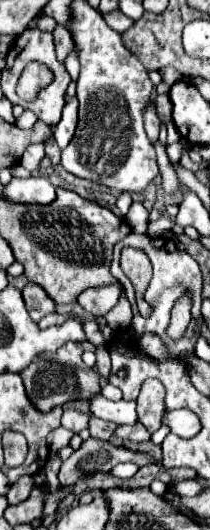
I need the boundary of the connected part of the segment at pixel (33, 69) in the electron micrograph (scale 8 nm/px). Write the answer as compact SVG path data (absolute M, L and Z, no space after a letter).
M29 63L25 67L25 71L21 73L19 77L19 83L17 83L17 95L25 101L33 101L37 91L45 85L49 85L53 81L53 71L47 69L43 63Z

